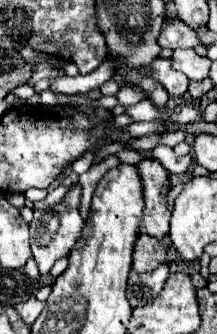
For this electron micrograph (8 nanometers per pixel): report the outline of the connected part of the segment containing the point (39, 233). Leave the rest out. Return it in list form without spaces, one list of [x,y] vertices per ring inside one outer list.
[[[77,182],[77,184],[69,186],[69,192],[63,196],[63,200],[59,204],[45,208],[45,210],[35,210],[35,220],[31,222],[31,250],[33,250],[33,258],[35,258],[41,274],[49,274],[55,260],[65,258],[67,252],[79,240],[83,224],[85,224],[85,220],[81,218],[81,212],[79,212],[79,204],[81,204],[81,184]]]

